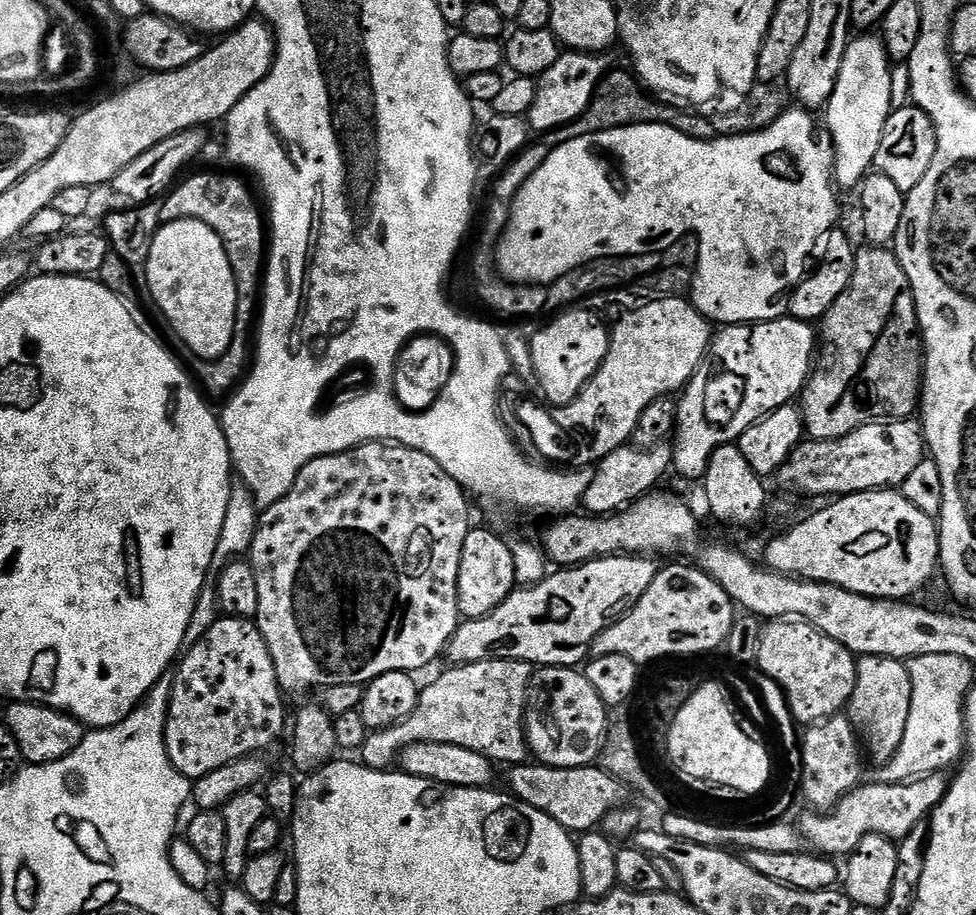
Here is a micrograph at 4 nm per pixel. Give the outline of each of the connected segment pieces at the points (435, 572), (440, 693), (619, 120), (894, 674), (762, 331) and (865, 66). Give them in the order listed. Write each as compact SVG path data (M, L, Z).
M369 442L355 448L314 458L298 474L294 486L274 506L259 513L259 524L254 534L250 563L258 582L258 610L254 623L260 628L262 638L270 650L274 670L278 674L281 689L304 692L307 688L323 690L335 684L362 684L378 679L382 674L407 672L416 674L419 668L435 662L445 655L456 627L462 623L458 606L458 570L462 562L462 546L470 530L468 524L468 500L463 488L430 454L414 450L395 442Z
M490 659L452 666L449 669L449 672L442 673L433 684L425 683L421 687L418 706L405 720L400 720L389 728L369 731L366 742L358 753L365 768L373 768L379 772L391 769L404 748L418 740L466 746L466 750L474 750L497 765L522 764L529 759L528 740L524 737L524 710L528 707L528 693L534 680L533 665L524 660Z
M612 70L605 75L596 88L592 104L585 110L584 115L573 124L567 125L566 132L569 137L587 136L590 132L598 132L605 128L625 128L635 124L665 124L671 128L676 128L690 138L698 138L699 140L711 140L720 135L719 126L715 119L707 120L706 117L699 116L696 112L683 112L682 109L675 108L675 106L680 107L675 103L653 98L642 87L641 81L631 71L628 72Z
M862 656L856 661L856 685L850 698L846 715L852 721L853 728L862 745L863 751L876 766L883 766L894 758L898 746L902 746L902 734L906 734L906 718L910 718L910 702L912 701L912 679L905 661L895 660L889 656Z
M764 318L759 322L751 324L734 324L724 326L713 335L712 343L708 346L708 352L704 356L704 361L698 366L698 370L688 379L688 385L679 393L678 403L676 405L676 424L674 429L674 472L680 476L685 476L688 480L699 481L710 466L710 458L714 454L714 450L718 450L727 444L736 444L740 436L746 430L750 430L750 426L754 426L754 422L758 422L766 414L770 414L774 410L778 410L784 404L793 403L804 391L804 385L808 383L808 377L812 374L814 367L814 353L818 348L818 336L814 331L811 323L794 320L791 318Z
M860 34L857 38L849 39L848 49L842 58L842 70L838 70L838 82L834 86L834 94L828 99L827 135L832 137L832 150L836 153L836 167L834 180L841 189L859 189L864 177L873 171L878 154L878 145L882 143L882 130L886 130L888 116L894 110L892 104L892 68L893 61L888 58L888 51L884 49L883 39L876 34Z

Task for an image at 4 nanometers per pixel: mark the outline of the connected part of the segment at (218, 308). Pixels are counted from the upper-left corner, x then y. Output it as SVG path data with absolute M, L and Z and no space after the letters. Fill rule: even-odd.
M197 220L161 224L152 236L147 284L153 302L160 307L159 315L195 356L216 360L226 354L236 329L238 290L222 238L213 228Z

